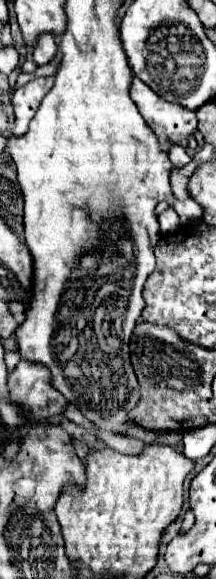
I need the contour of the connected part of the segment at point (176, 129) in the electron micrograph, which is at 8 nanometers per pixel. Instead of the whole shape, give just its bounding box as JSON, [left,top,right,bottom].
[131,77,197,153]

